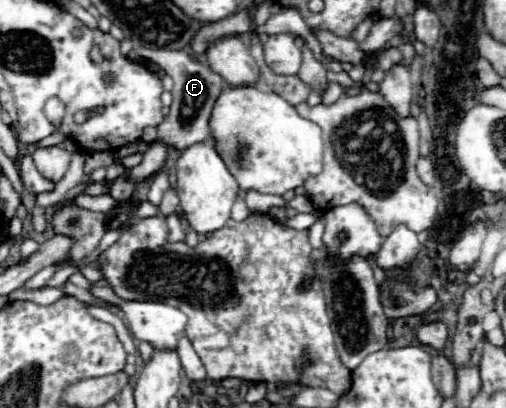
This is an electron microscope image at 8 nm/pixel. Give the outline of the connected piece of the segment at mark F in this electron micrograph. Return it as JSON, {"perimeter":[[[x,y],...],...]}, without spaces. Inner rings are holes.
{"perimeter":[[[140,49],[144,51],[144,57],[148,57],[150,61],[158,63],[166,75],[170,75],[174,79],[174,89],[172,89],[172,105],[170,105],[170,115],[168,119],[164,119],[158,125],[158,141],[162,143],[170,143],[170,147],[182,151],[202,139],[210,137],[210,115],[212,115],[212,107],[216,103],[216,99],[220,97],[220,93],[228,87],[228,83],[214,73],[206,63],[202,63],[194,53],[190,51],[148,51],[148,49]]]}

